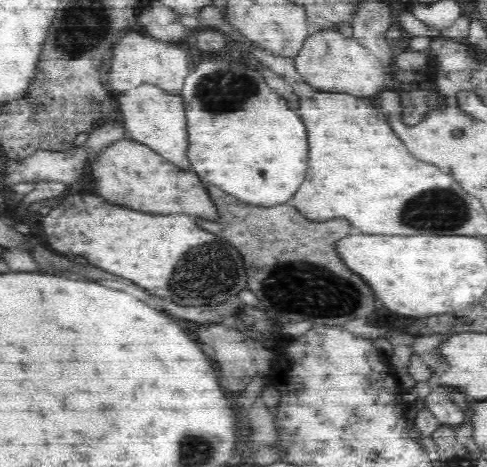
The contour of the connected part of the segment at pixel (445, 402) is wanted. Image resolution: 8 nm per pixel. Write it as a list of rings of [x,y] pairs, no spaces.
[[[434,386],[423,403],[442,425],[458,425],[466,420],[466,413],[462,413],[460,406],[452,400],[447,386]]]

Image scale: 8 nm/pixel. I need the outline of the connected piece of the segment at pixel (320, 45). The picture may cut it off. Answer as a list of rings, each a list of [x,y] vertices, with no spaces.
[[[324,28],[303,41],[293,57],[301,80],[318,91],[346,92],[372,97],[382,90],[388,68],[354,37],[345,38],[336,28]]]

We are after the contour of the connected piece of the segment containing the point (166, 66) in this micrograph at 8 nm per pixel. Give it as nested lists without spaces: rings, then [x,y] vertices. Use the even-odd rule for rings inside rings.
[[[136,31],[123,33],[118,43],[115,44],[110,60],[110,73],[108,82],[113,94],[121,94],[140,82],[151,82],[167,89],[168,92],[181,92],[183,82],[188,71],[193,67],[184,41],[164,42],[152,35],[139,34]]]

